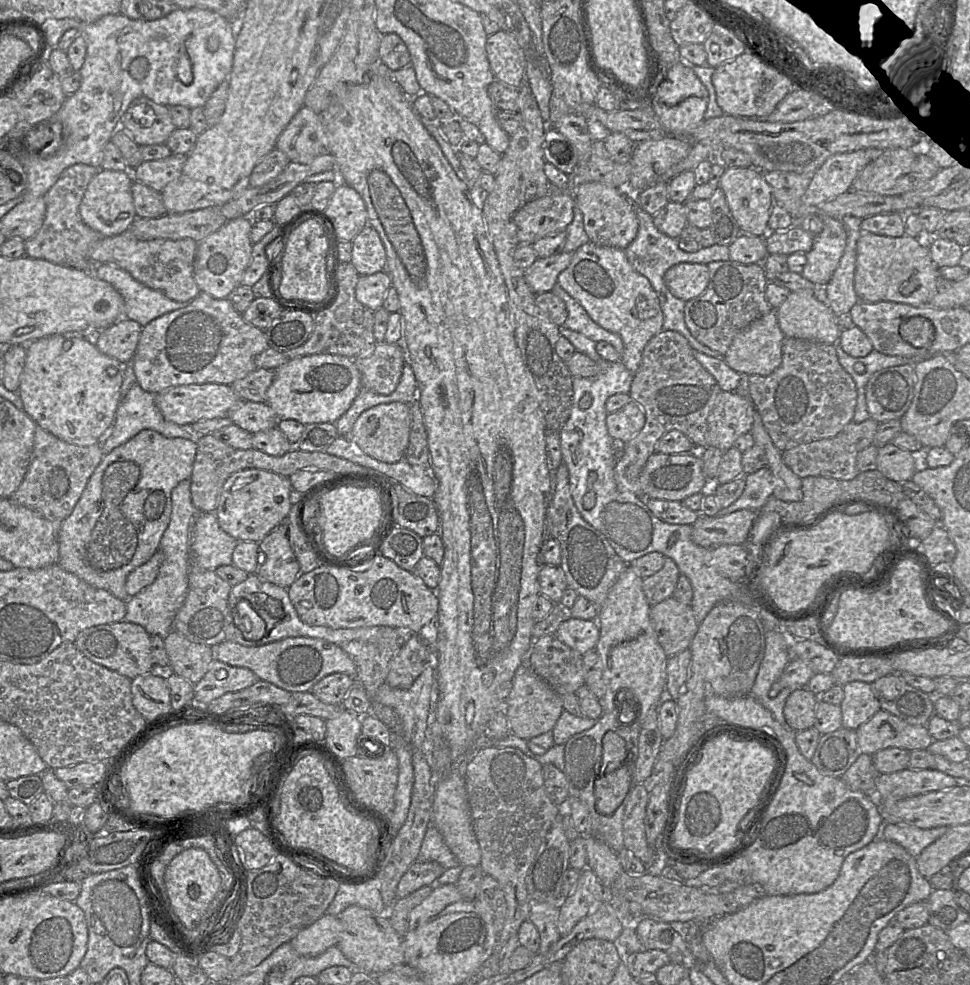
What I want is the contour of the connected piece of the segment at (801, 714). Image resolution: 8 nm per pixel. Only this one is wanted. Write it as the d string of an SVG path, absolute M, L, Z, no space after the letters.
M806 687L794 690L786 700L784 717L793 731L812 728L815 723L819 697Z

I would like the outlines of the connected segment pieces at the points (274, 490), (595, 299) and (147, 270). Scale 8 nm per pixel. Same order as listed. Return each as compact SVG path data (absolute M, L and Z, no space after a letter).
M245 469L232 474L220 493L215 514L220 527L238 541L260 543L279 524L284 523L292 507L289 477L262 469Z
M591 242L582 245L573 253L569 266L559 274L557 283L581 304L597 324L621 337L624 350L620 361L629 371L636 373L646 344L663 330L663 312L658 295L651 283L632 267L624 249L601 246Z
M129 229L119 235L102 237L91 249L90 263L116 265L140 283L163 292L168 298L189 303L201 292L194 279L197 246L198 242L192 238L140 240Z

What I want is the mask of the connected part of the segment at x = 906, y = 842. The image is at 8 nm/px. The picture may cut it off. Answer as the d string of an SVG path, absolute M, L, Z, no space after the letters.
M885 823L881 829L880 838L901 845L910 855L917 857L947 830L947 826L921 829L911 825Z

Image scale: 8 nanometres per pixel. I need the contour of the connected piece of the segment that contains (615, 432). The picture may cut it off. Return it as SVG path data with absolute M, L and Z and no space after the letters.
M630 400L621 409L608 413L606 418L609 435L617 442L626 443L645 425L646 417L640 405Z

